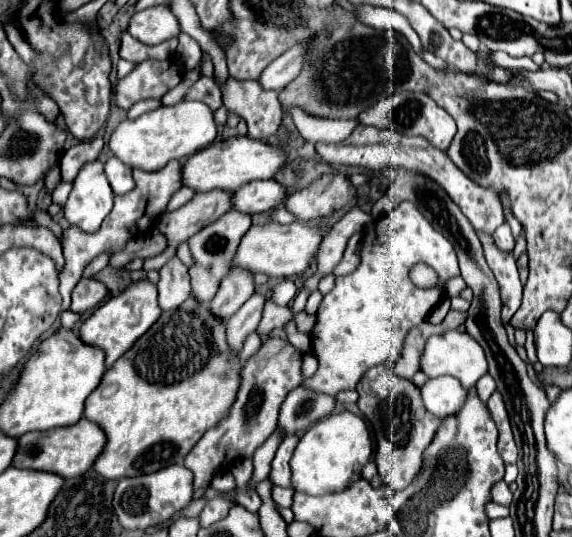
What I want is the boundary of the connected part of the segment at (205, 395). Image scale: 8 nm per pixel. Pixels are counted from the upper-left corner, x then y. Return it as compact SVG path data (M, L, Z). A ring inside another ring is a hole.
M189 297L179 309L163 311L155 325L113 363L113 367L103 375L99 387L87 397L83 417L97 423L107 435L105 449L93 469L107 479L123 479L183 463L183 457L201 439L201 435L221 421L235 401L241 365L237 357L229 359L227 351L225 323L209 313L207 303L201 305Z

